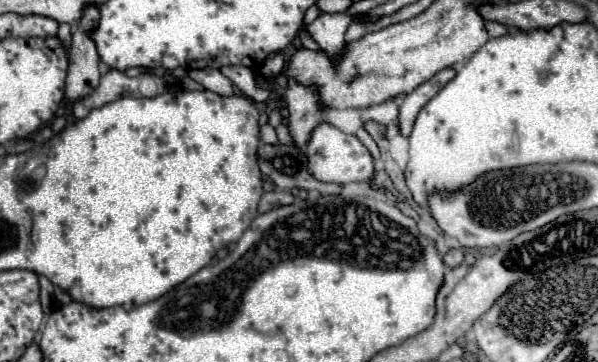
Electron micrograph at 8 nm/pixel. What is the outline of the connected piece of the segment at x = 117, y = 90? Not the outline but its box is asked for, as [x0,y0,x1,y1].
[72,70,140,118]

